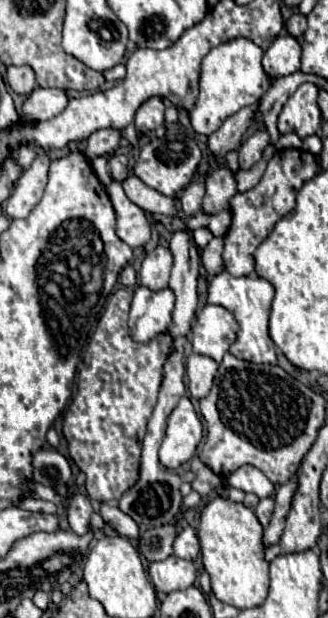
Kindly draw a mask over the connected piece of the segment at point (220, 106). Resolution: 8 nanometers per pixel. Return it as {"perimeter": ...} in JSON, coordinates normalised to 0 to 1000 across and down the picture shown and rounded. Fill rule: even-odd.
{"perimeter":[[[747,60],[686,66],[637,83],[637,89],[613,102],[601,163],[576,180],[576,196],[601,215],[643,218],[655,209],[668,209],[668,202],[680,202],[692,189],[796,160],[796,154],[826,141],[820,125],[802,118],[796,92],[802,83]]]}

